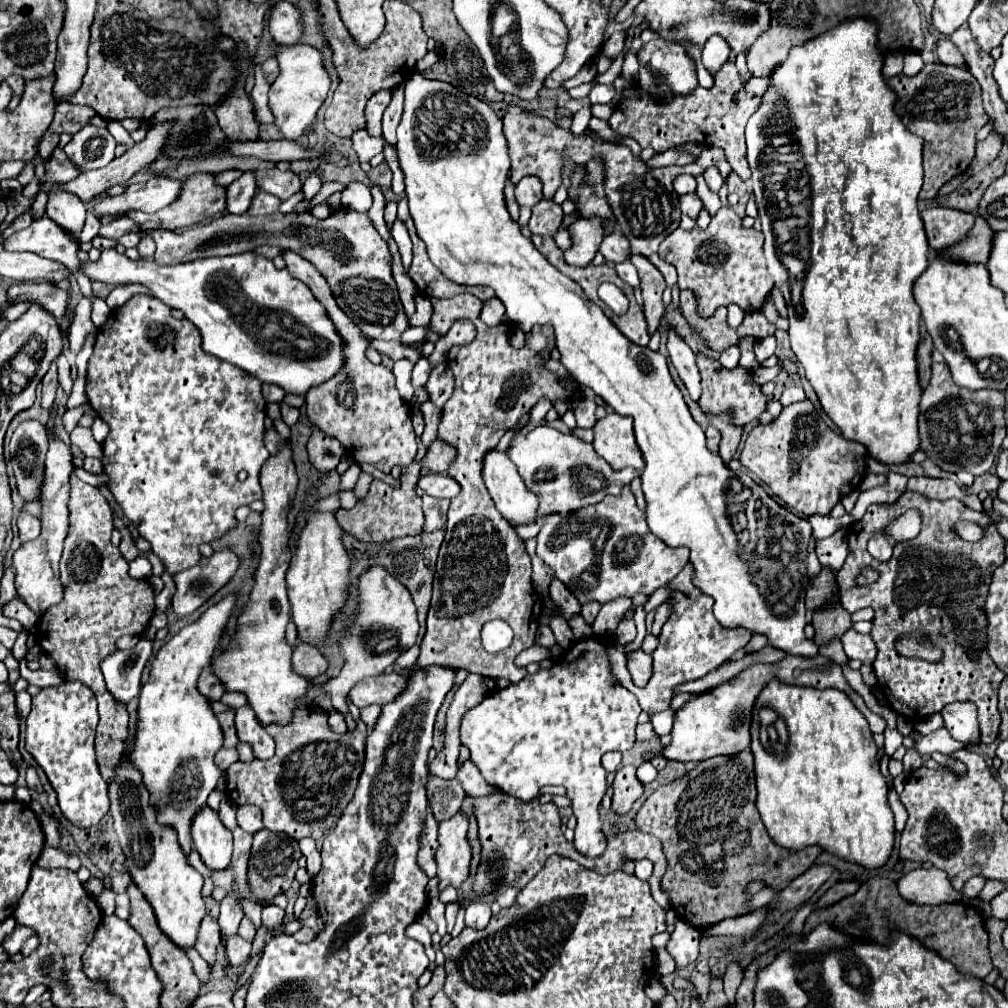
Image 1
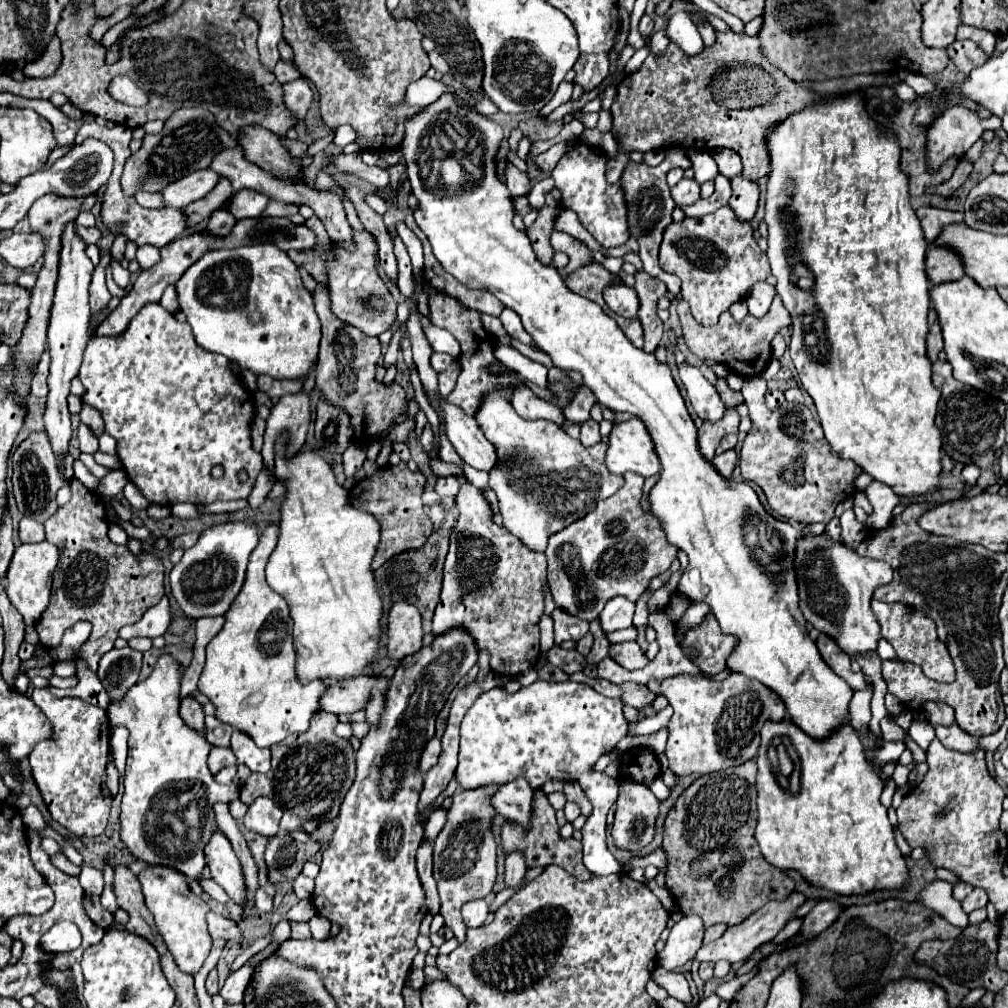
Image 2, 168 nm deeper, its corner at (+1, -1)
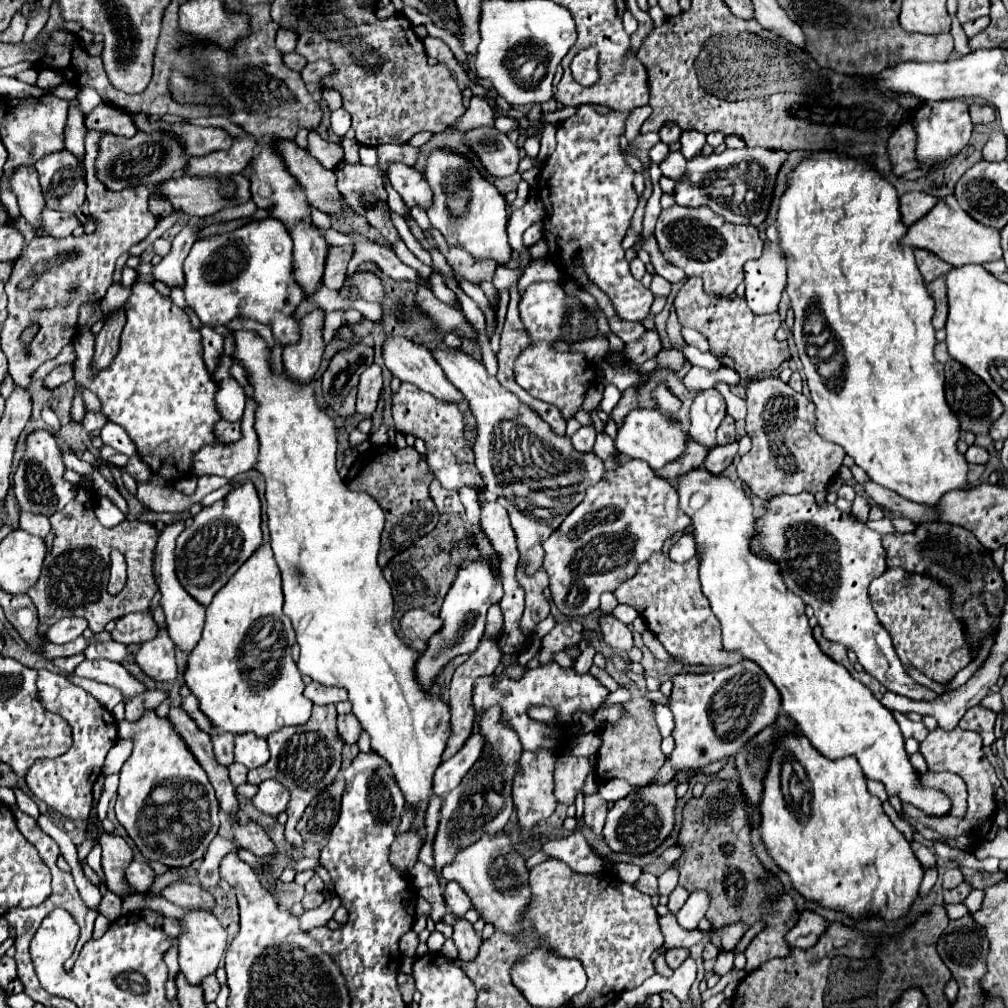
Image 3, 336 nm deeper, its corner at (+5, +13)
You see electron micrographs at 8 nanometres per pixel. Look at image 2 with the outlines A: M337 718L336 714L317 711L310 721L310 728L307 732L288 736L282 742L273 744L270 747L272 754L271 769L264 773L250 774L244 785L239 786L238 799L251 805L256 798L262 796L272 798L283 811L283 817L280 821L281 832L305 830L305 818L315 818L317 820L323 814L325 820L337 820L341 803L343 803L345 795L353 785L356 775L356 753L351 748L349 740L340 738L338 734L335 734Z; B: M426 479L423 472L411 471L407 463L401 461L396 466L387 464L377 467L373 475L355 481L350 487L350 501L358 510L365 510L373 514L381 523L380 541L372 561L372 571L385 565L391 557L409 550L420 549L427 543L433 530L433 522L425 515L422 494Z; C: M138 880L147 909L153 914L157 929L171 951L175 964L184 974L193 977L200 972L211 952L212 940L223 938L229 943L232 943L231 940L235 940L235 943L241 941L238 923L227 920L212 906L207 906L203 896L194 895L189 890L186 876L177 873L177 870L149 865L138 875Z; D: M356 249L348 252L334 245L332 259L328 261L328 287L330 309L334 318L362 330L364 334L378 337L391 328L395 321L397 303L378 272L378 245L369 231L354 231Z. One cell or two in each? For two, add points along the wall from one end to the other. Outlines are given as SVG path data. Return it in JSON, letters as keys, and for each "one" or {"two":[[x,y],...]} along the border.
{"A":"one","B":"one","C":{"two":[[212,909],[205,915],[205,925],[212,939]]},"D":"one"}

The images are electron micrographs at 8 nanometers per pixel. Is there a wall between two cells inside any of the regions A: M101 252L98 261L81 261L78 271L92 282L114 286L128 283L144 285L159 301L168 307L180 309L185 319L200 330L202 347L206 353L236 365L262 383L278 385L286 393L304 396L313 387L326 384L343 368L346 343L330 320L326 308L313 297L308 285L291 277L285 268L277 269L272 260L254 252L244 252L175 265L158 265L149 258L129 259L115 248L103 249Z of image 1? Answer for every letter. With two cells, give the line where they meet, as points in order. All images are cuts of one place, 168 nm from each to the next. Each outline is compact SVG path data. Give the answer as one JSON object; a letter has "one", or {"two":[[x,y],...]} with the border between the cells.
{"A":"one"}

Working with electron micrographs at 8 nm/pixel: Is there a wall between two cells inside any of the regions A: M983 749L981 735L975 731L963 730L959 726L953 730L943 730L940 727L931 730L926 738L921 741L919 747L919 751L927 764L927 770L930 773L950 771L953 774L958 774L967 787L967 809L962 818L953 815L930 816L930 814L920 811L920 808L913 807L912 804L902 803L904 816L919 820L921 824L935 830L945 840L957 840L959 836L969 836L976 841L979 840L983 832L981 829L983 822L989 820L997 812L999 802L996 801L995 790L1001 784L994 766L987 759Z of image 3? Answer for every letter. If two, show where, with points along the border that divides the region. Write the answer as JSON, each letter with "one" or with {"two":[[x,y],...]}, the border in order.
{"A":"one"}

